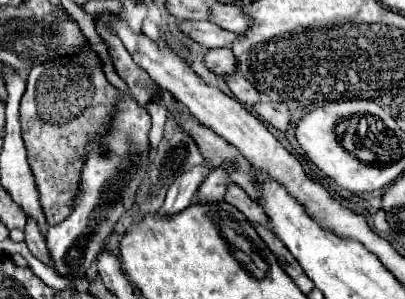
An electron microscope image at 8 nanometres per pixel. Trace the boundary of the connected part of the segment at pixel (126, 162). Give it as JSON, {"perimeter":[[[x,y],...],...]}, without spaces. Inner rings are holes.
{"perimeter":[[[100,16],[96,20],[98,34],[106,40],[110,48],[110,58],[114,62],[114,68],[118,70],[120,78],[128,84],[134,98],[124,98],[118,104],[118,112],[112,122],[110,134],[98,138],[88,146],[88,158],[82,170],[80,180],[80,194],[76,198],[76,206],[72,214],[58,226],[48,228],[46,232],[46,246],[50,252],[52,268],[62,278],[84,278],[90,264],[96,260],[96,256],[102,250],[104,240],[108,240],[114,224],[120,220],[120,216],[126,212],[122,206],[122,198],[134,198],[136,188],[140,184],[140,176],[144,176],[150,168],[150,150],[148,150],[148,132],[150,132],[150,116],[144,110],[144,104],[148,104],[154,96],[154,90],[158,88],[152,78],[136,66],[124,44],[110,32],[106,26],[110,18]],[[100,148],[108,150],[108,156],[100,154]]]}

